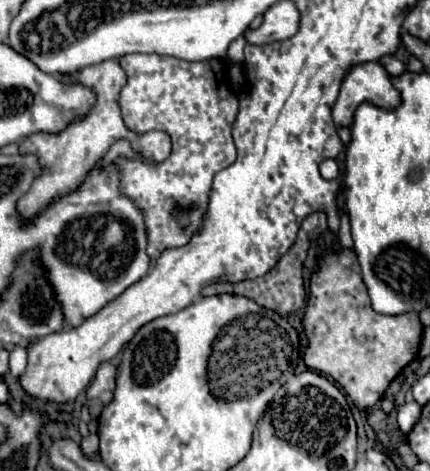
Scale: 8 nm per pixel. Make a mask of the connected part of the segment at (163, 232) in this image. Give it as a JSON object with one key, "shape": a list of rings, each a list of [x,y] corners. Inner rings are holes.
{"shape":[[[126,54],[120,58],[120,66],[128,74],[128,84],[122,88],[118,100],[128,130],[138,134],[150,130],[162,130],[172,138],[172,154],[164,162],[150,164],[146,160],[132,160],[126,156],[118,156],[114,160],[114,164],[118,166],[120,194],[130,198],[144,216],[148,234],[146,254],[154,264],[164,250],[186,246],[190,238],[196,232],[200,232],[208,210],[212,178],[216,172],[228,168],[236,160],[232,124],[238,114],[238,96],[230,84],[228,64],[222,60],[188,62],[162,54]]]}

